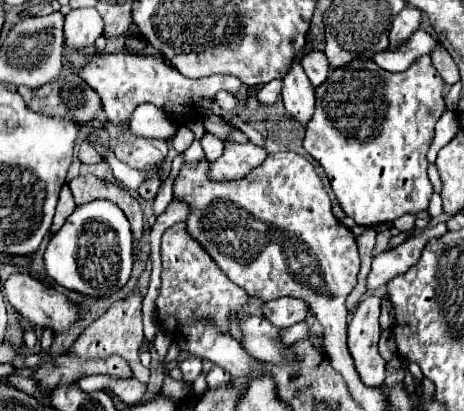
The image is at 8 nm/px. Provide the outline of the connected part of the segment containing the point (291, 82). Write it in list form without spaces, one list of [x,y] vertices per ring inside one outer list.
[[[294,61],[288,75],[282,81],[284,81],[282,99],[284,99],[286,111],[300,125],[306,125],[310,121],[310,115],[314,113],[314,87],[306,77],[302,65]]]

